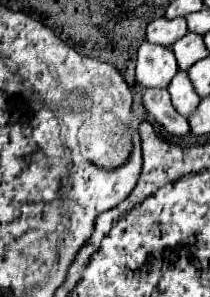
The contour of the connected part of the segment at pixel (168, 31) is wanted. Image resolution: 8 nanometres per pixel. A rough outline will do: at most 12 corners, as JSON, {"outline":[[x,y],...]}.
{"outline":[[154,19],[148,41],[170,47],[188,33],[186,19]]}

